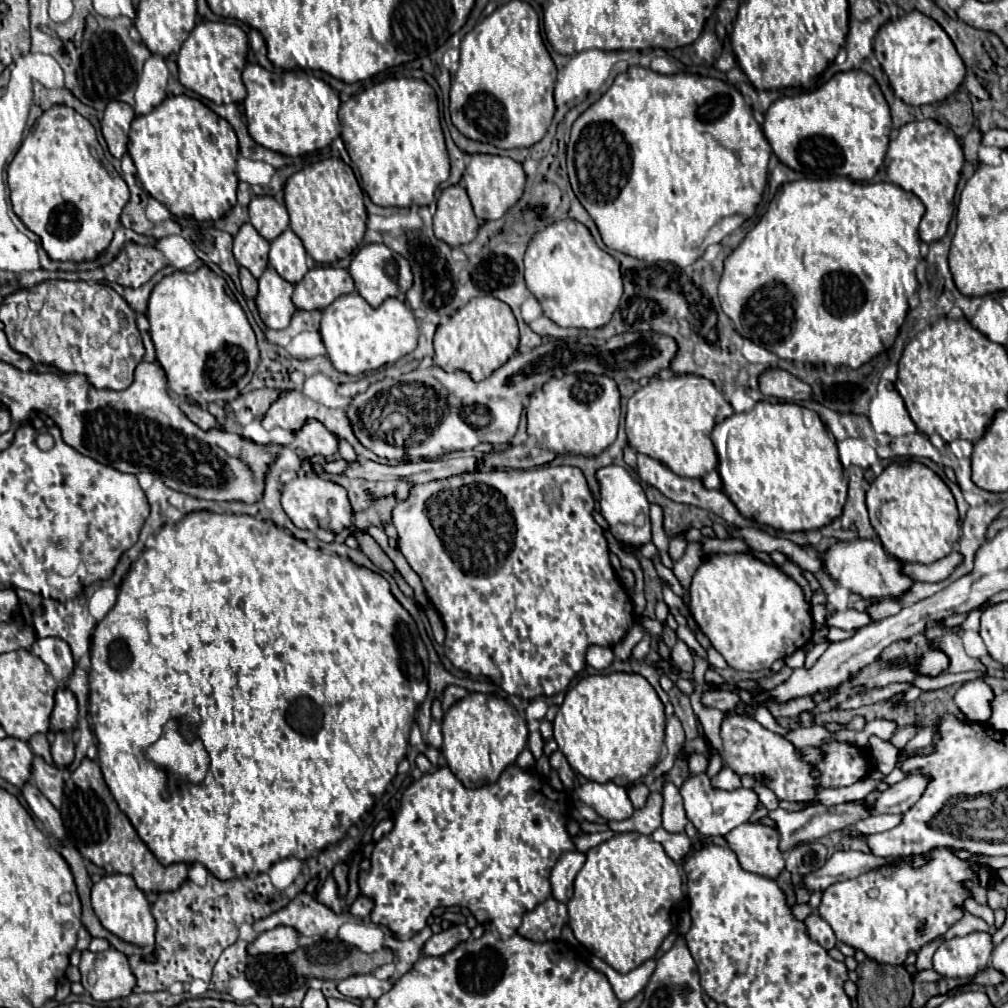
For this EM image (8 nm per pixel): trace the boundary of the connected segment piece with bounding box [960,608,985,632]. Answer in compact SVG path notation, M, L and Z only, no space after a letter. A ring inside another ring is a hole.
M978 608L970 611L965 621L960 625L963 630L973 630L978 632L980 630L980 617L985 609L981 610Z

